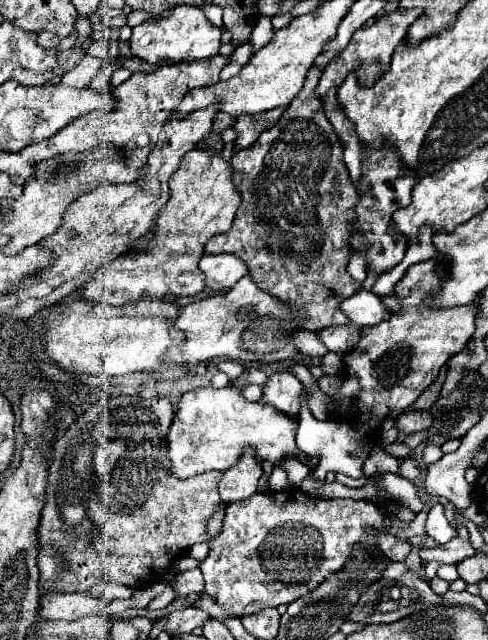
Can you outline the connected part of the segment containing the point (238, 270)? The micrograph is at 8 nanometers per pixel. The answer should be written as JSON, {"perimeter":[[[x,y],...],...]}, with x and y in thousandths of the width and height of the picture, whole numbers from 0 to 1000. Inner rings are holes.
{"perimeter":[[[422,397],[414,400],[406,419],[422,431],[422,447],[443,456],[471,453],[496,431],[508,428],[504,413],[475,397],[443,397],[443,400]]]}

